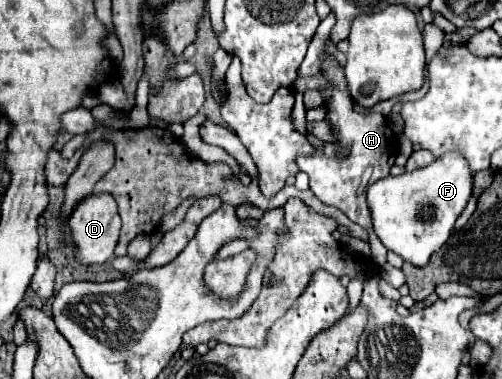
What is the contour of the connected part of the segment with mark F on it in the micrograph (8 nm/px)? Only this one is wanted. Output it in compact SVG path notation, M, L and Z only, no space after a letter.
M448 153L442 159L434 161L432 165L416 169L412 173L402 173L398 177L384 177L368 187L368 207L372 213L374 233L388 251L394 251L404 261L410 261L416 267L424 267L430 255L448 241L454 221L462 213L470 195L472 195L472 173L468 171L468 161L460 157L460 153Z

